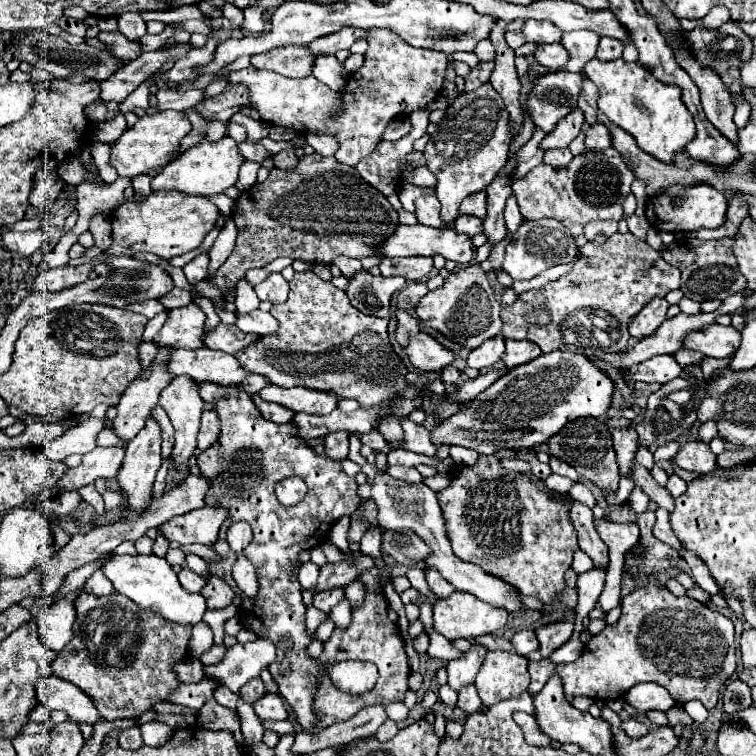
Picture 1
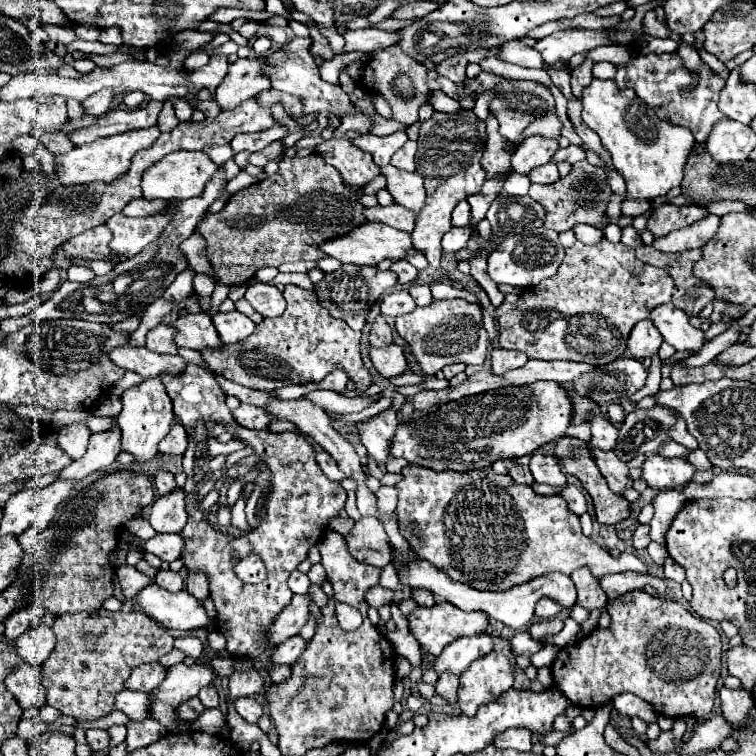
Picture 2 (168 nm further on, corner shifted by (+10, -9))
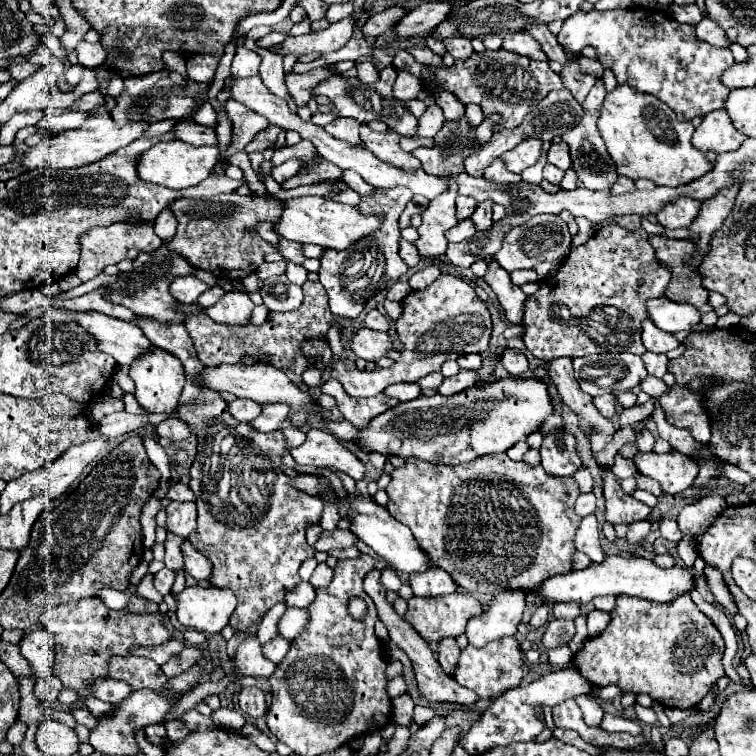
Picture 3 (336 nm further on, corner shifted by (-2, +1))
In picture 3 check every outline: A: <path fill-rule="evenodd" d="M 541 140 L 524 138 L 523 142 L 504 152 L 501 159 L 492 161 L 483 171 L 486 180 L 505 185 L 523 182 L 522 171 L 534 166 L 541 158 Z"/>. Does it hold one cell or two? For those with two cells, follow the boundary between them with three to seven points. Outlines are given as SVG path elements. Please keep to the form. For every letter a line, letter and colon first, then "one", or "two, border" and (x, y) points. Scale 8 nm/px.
A: two, border (501, 158), (503, 165), (509, 171), (519, 175)

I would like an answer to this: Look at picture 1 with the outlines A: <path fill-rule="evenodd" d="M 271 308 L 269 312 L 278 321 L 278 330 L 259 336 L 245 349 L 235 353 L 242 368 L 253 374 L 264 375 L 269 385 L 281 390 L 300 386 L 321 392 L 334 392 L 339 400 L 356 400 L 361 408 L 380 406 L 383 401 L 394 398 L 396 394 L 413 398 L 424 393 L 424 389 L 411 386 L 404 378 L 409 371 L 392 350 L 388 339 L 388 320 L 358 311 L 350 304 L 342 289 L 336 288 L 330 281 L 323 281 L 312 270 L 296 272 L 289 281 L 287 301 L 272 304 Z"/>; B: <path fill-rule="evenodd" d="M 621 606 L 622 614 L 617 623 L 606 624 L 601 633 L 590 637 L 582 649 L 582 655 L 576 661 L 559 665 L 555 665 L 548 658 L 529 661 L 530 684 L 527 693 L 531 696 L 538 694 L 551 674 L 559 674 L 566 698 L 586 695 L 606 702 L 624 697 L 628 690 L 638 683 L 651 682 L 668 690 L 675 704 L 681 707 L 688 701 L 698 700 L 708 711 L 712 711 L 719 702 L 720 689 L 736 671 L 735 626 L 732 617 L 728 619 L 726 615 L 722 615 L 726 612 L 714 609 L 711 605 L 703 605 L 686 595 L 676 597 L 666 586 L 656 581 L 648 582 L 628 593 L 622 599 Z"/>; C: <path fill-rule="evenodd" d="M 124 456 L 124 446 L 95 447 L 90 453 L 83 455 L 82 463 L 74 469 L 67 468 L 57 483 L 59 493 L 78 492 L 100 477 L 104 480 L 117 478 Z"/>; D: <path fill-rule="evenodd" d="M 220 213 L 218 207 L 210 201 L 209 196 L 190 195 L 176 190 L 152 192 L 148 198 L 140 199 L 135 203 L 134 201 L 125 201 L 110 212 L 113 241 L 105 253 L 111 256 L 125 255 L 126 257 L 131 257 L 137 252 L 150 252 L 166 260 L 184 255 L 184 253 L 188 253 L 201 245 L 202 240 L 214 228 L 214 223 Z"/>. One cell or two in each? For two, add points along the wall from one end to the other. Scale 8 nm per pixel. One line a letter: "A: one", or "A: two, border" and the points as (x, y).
A: one
B: one
C: one
D: one

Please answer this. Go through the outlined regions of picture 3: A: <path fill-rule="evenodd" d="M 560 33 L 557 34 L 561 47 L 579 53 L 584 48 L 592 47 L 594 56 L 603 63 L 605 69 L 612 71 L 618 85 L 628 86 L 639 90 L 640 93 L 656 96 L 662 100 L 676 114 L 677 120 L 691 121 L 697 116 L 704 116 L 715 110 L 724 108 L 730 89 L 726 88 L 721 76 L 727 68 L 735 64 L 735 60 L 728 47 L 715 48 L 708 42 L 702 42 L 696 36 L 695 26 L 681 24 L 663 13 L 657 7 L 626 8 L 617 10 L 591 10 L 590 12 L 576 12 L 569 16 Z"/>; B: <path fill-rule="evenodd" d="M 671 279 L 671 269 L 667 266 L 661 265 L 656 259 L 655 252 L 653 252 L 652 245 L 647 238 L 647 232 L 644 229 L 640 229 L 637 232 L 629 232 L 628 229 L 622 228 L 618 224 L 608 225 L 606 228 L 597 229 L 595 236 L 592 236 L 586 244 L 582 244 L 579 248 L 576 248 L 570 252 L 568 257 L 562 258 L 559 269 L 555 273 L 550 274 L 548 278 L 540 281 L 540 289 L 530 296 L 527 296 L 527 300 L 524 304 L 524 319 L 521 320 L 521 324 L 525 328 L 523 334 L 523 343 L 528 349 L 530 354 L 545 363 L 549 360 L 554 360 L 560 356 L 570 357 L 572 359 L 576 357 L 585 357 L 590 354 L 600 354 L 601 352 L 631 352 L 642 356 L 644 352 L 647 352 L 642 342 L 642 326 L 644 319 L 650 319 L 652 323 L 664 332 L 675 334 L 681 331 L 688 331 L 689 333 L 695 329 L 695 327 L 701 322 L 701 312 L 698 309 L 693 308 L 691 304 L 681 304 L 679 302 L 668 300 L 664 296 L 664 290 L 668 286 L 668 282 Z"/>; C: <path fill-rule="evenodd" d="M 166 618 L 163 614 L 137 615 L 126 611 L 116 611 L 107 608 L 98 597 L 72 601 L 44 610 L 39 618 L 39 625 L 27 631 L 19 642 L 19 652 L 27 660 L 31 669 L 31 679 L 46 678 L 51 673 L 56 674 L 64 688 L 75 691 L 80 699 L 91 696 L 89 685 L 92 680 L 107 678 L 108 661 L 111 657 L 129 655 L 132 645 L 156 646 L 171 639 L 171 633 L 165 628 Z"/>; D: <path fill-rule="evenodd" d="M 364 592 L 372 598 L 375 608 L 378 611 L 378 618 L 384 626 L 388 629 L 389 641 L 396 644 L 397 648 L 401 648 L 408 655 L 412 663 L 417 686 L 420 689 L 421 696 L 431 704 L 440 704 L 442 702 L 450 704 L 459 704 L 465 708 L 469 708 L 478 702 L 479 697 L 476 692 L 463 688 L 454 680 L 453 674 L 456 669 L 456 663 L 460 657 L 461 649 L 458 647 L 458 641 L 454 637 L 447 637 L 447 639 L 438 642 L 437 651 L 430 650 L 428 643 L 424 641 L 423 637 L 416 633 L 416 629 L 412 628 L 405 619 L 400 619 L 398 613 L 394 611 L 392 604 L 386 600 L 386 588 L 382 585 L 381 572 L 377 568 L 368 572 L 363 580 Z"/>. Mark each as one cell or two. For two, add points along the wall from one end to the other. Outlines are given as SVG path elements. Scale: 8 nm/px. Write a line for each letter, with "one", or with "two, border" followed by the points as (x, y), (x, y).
A: one
B: two, border (663, 295), (652, 297), (646, 302), (645, 311), (647, 318)
C: two, border (39, 625), (47, 630), (53, 639), (53, 672)
D: two, border (435, 651), (440, 667), (452, 677)

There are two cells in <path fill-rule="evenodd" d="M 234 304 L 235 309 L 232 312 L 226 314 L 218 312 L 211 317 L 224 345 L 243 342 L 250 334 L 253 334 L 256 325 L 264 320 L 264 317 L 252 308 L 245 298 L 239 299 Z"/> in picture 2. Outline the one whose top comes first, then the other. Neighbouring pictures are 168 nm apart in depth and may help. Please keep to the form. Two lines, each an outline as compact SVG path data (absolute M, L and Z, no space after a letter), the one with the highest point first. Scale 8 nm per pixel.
M245 298L239 299L235 304L235 310L238 310L240 313L245 314L245 316L248 316L252 322L255 324L260 324L262 320L264 320L263 316L261 314L258 314L256 310L250 306L249 302Z
M235 309L226 314L218 312L211 318L217 334L220 336L221 342L224 342L224 345L243 342L256 330L257 324L252 322L248 316Z

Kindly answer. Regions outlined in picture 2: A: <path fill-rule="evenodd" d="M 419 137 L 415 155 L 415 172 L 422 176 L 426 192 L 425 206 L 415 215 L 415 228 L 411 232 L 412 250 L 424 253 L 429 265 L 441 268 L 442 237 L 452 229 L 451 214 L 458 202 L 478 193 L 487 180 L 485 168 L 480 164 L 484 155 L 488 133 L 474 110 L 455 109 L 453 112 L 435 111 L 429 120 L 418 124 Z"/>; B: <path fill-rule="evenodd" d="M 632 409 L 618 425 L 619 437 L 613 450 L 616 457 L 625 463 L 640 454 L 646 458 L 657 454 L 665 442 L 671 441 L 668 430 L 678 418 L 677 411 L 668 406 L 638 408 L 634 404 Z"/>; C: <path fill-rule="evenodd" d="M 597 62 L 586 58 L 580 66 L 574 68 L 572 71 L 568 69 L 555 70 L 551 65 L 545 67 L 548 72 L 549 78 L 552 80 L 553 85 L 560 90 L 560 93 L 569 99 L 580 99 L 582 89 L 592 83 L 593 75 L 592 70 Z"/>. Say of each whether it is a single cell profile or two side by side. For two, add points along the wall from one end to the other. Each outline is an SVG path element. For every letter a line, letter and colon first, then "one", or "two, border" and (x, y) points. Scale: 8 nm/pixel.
A: one
B: one
C: two, border (570, 71), (570, 87), (576, 98)

